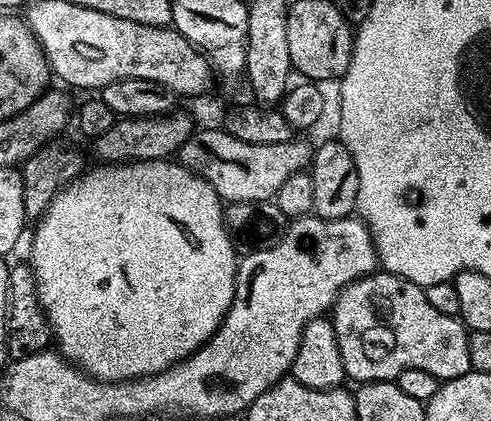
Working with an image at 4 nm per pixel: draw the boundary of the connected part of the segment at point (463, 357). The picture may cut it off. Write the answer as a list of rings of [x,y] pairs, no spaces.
[[[384,270],[370,273],[367,276],[363,276],[358,280],[354,280],[348,287],[342,289],[337,298],[337,302],[334,303],[332,309],[332,315],[330,318],[334,323],[334,329],[336,330],[337,345],[340,346],[340,356],[343,359],[344,368],[347,377],[355,383],[366,383],[368,381],[382,381],[393,380],[395,381],[399,374],[404,370],[416,369],[425,370],[428,374],[436,375],[436,378],[440,382],[451,380],[452,378],[460,378],[468,371],[471,371],[470,367],[470,332],[465,324],[462,323],[458,316],[452,316],[443,314],[440,310],[437,310],[430,305],[425,289],[416,286],[415,283],[408,282],[407,279],[402,279],[399,276],[392,275]]]

